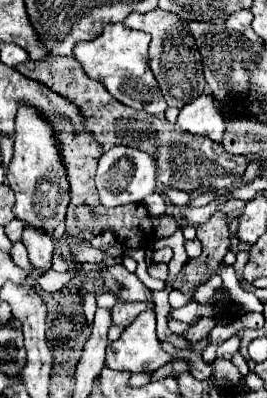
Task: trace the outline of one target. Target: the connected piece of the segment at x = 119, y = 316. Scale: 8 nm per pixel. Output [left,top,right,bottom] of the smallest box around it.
[112,296,154,328]

